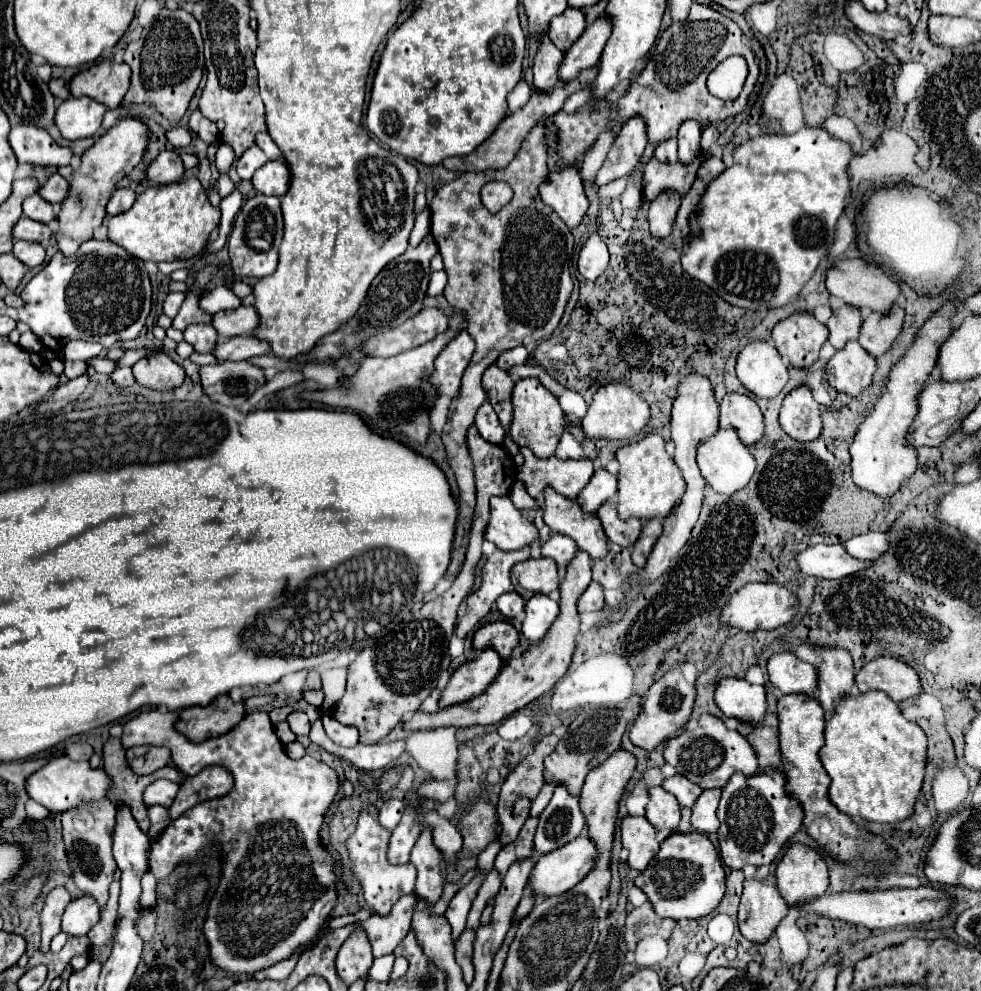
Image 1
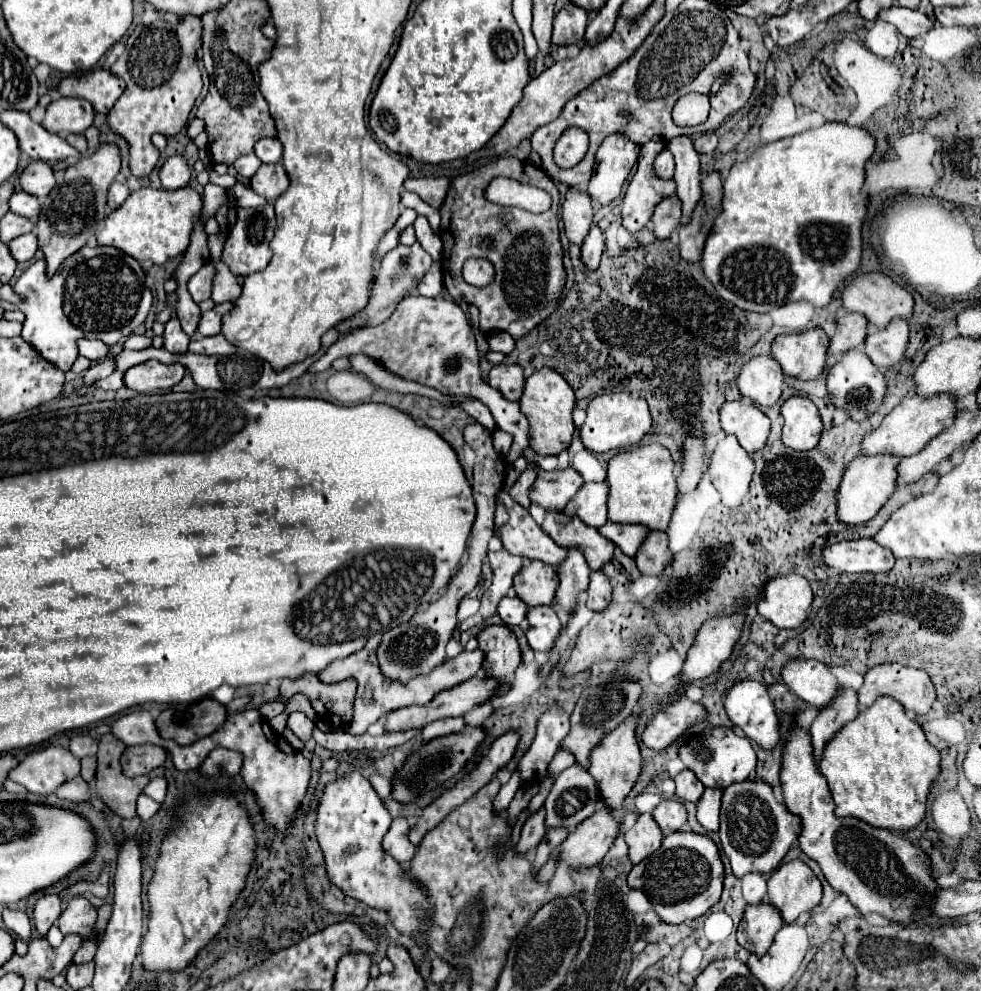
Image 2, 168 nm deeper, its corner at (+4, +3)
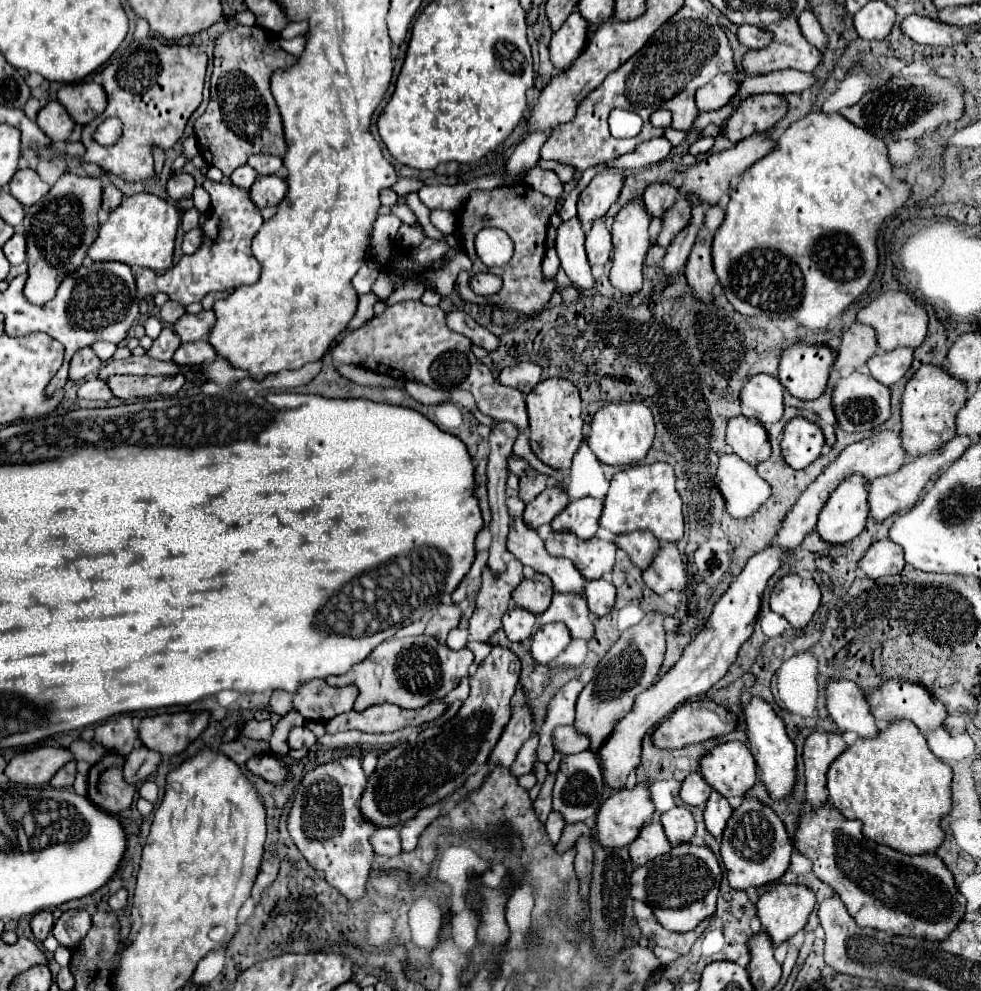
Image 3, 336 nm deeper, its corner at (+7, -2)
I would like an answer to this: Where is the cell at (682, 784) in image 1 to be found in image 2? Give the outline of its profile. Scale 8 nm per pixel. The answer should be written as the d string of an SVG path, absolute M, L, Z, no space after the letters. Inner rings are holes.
M681 771L675 779L675 785L677 785L677 791L675 791L675 797L679 799L679 801L693 801L693 803L697 803L699 801L699 797L701 797L701 793L703 793L703 783L691 773L691 771Z

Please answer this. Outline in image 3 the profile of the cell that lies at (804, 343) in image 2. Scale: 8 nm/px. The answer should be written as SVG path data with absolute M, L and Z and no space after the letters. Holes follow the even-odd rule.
M794 344L784 350L778 368L782 386L800 400L816 400L824 394L836 352L822 344Z

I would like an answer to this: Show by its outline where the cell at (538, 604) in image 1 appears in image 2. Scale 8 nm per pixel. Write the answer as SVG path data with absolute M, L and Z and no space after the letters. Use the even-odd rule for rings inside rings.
M551 605L529 607L527 625L529 625L529 629L525 631L527 641L531 649L537 649L537 651L551 651L563 627Z

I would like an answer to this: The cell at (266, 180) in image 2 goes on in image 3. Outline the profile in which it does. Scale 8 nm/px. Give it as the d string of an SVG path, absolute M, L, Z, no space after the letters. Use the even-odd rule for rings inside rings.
M258 176L250 188L250 198L258 208L278 206L288 192L288 184L282 176Z

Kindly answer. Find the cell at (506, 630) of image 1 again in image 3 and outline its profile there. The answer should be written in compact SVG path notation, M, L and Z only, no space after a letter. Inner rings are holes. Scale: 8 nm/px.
M494 646L492 652L480 662L474 676L470 676L470 696L464 700L458 714L444 722L442 726L430 726L418 734L416 744L402 744L392 750L386 750L376 764L376 770L366 780L366 790L362 794L362 816L366 816L366 822L374 822L376 828L384 826L396 826L408 818L412 818L418 810L432 806L446 796L450 796L454 790L462 788L464 782L476 774L488 760L490 752L494 750L498 738L502 736L504 726L510 720L510 700L516 692L516 682L520 680L520 660L514 652L508 648Z

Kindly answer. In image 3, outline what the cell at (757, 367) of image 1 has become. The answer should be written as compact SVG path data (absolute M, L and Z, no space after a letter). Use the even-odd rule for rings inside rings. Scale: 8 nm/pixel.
M768 374L752 376L740 394L742 414L760 420L762 424L772 424L782 418L784 412L784 400L782 400L784 388L778 378L772 378Z

